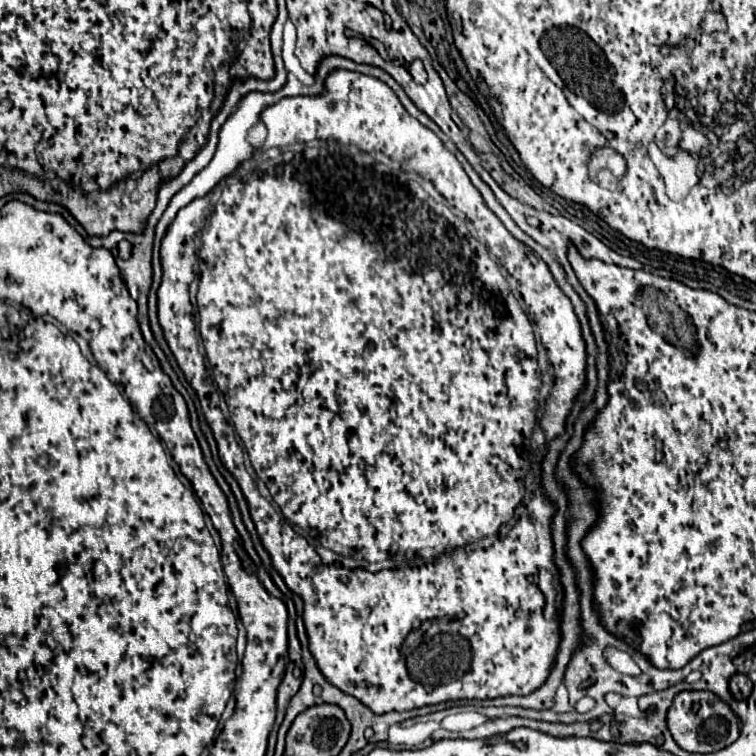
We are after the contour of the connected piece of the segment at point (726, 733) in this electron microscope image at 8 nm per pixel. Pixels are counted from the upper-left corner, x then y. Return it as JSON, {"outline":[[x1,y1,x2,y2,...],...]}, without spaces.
{"outline":[[690,690,690,692,680,692,672,706,668,708,668,730,672,734,672,738,676,740,676,744,680,748,684,748,686,752,696,752,696,754,710,754,710,752,718,752,726,746,730,746,738,736,738,718,734,716,734,712,712,692,698,692,698,690]]}

